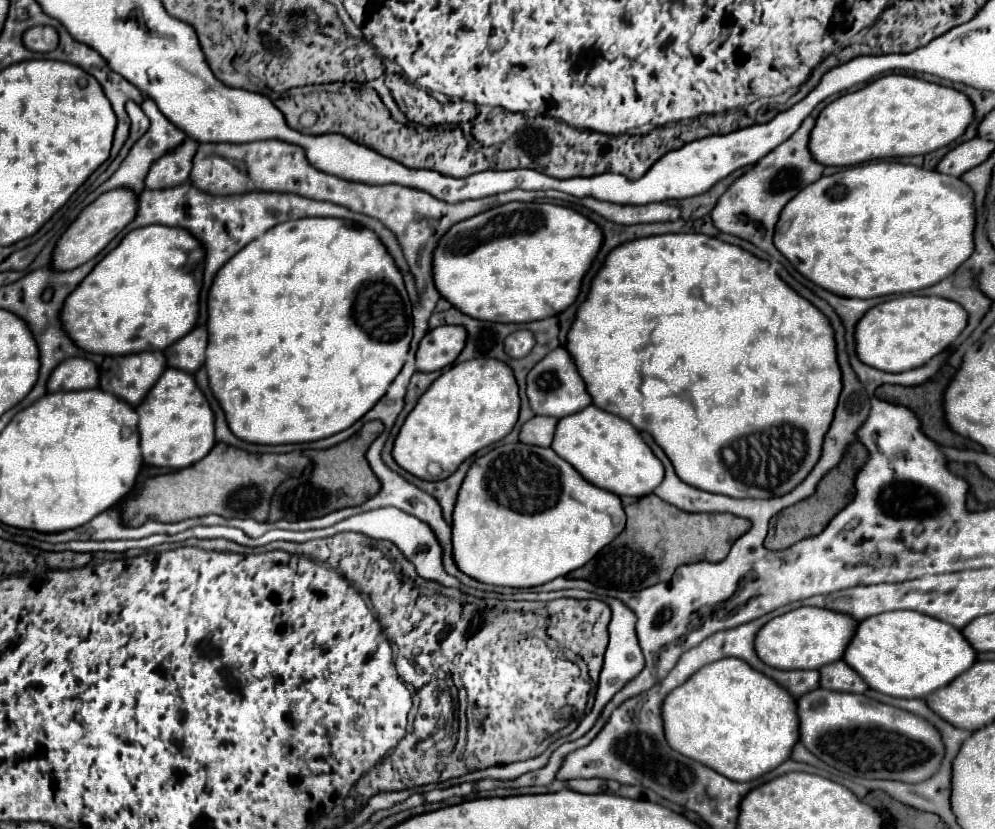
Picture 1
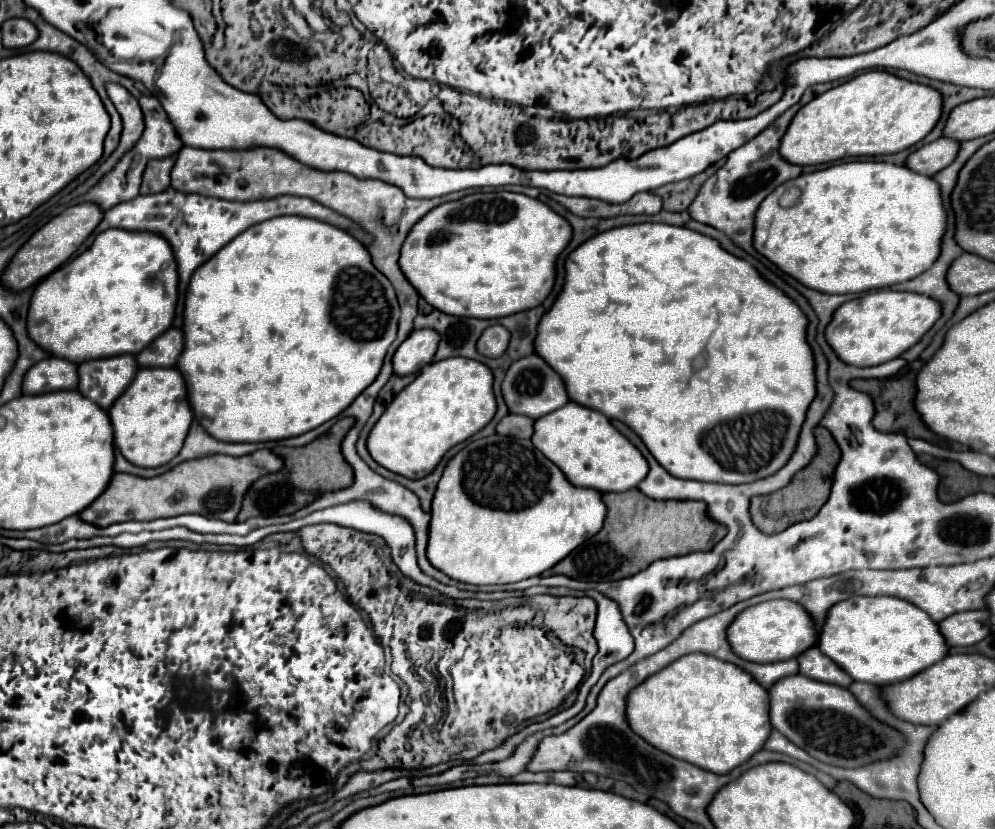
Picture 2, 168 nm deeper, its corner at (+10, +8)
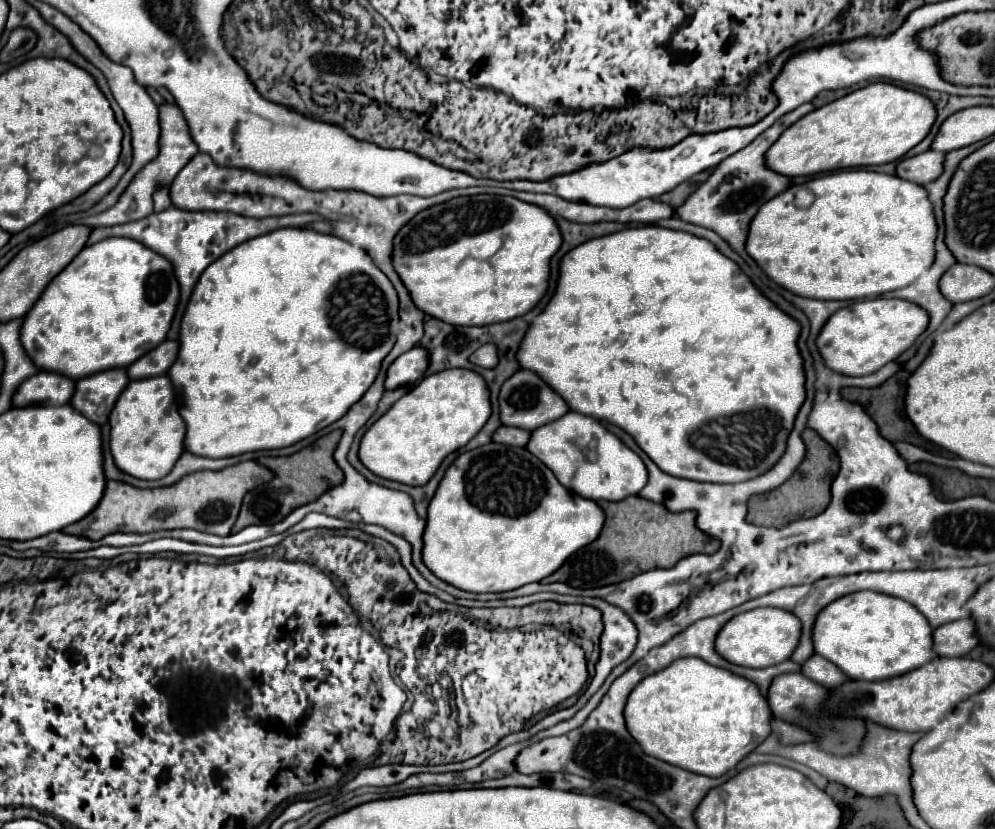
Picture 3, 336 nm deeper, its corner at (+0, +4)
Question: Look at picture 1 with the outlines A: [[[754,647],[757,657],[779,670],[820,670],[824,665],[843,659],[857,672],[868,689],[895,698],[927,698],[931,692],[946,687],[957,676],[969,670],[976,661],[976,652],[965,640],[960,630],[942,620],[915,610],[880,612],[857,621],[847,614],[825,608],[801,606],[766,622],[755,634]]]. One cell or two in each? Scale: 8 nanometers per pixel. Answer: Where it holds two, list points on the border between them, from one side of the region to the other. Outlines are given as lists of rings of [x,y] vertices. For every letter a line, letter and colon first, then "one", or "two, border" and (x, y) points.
A: two, border (858, 621), (843, 650), (843, 658)

